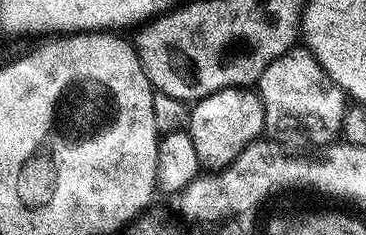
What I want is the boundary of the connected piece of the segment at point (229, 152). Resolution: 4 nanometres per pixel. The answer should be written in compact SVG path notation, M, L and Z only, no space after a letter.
M244 87L211 93L191 106L186 132L194 139L194 152L198 154L201 170L225 169L264 133L264 112L259 96Z

